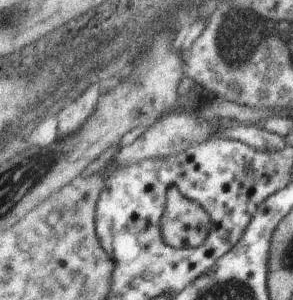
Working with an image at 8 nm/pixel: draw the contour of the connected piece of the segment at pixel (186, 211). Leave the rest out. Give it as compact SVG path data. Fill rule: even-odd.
M171 187L161 225L162 237L169 246L194 248L206 243L212 220L198 202L185 199L178 188Z

